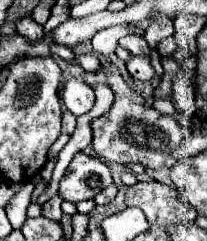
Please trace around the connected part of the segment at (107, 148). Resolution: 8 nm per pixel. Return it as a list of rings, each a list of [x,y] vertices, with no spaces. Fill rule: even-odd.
[[[102,65],[96,73],[84,73],[84,83],[92,87],[96,83],[108,83],[114,91],[112,109],[92,121],[92,145],[98,157],[112,163],[140,163],[148,169],[160,169],[172,163],[172,153],[182,145],[188,135],[186,129],[172,115],[158,113],[142,95],[134,93],[124,83],[118,69],[112,65]]]

